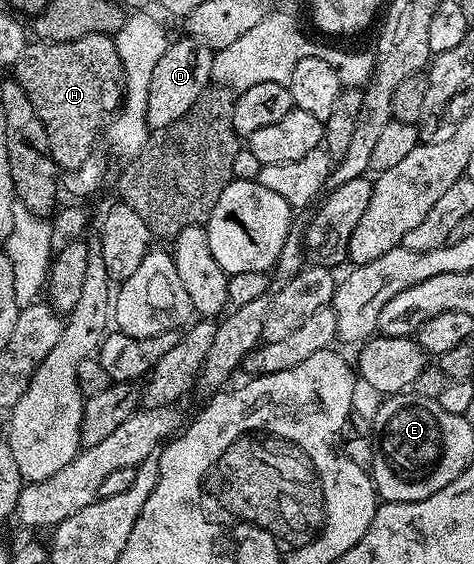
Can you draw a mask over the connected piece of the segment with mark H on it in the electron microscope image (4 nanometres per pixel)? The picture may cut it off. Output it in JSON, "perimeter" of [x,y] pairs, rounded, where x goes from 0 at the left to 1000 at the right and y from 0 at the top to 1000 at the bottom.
{"perimeter":[[[205,59],[203,62],[177,62],[158,73],[116,73],[112,76],[63,76],[57,78],[51,98],[42,98],[34,117],[34,142],[42,147],[42,154],[51,154],[53,167],[59,176],[68,176],[68,190],[76,190],[76,204],[84,204],[84,218],[93,218],[93,232],[101,232],[101,254],[105,255],[105,273],[110,282],[122,293],[124,301],[154,303],[169,296],[179,284],[200,270],[198,255],[217,241],[219,230],[226,227],[228,216],[243,206],[257,184],[259,151],[264,147],[264,129],[257,124],[253,99],[247,96],[247,76],[238,64]]]}

